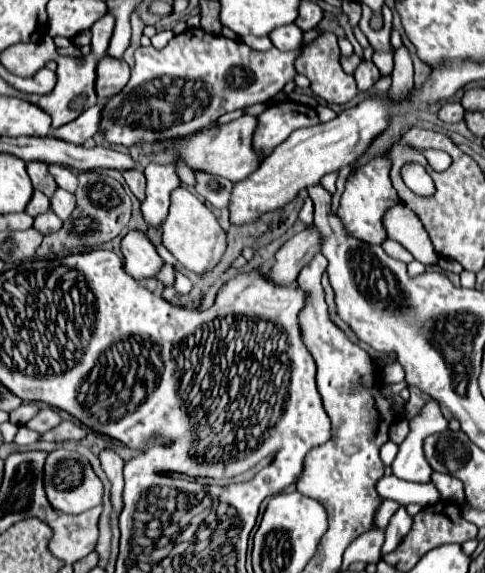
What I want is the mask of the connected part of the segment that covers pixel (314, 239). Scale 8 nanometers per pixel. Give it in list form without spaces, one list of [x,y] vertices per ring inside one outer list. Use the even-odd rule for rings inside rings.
[[[315,226],[305,228],[303,232],[289,238],[279,252],[275,254],[275,264],[269,272],[269,278],[279,282],[281,286],[297,280],[297,274],[305,264],[313,260],[313,256],[321,250],[321,234]]]

